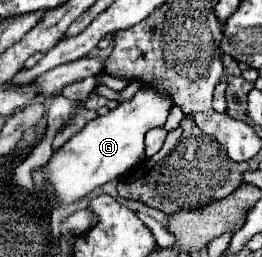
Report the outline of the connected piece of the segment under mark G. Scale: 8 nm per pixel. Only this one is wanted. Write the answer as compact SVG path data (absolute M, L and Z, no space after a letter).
M141 87L131 101L123 101L107 115L89 121L81 133L77 133L73 139L69 139L69 143L65 143L59 151L55 151L49 165L33 173L37 187L43 189L45 183L51 183L57 193L53 205L61 205L61 203L75 203L93 189L105 185L107 181L123 177L133 167L137 167L141 159L145 159L143 153L145 133L149 129L163 127L173 105L175 103L171 95L165 95L163 91L157 91L153 87Z

